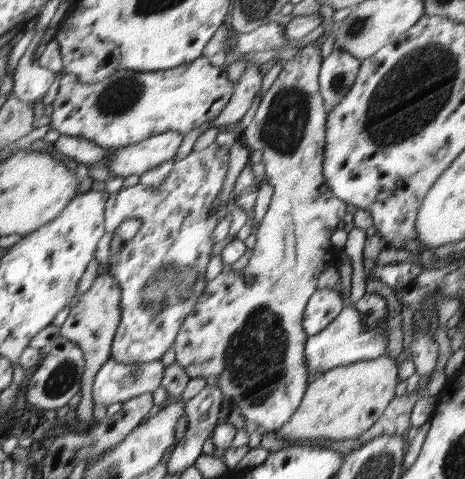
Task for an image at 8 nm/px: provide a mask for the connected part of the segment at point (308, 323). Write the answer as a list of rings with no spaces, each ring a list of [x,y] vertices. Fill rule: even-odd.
[[[331,288],[320,289],[320,294],[307,303],[308,314],[303,314],[303,329],[308,336],[314,336],[326,329],[340,315],[344,308],[344,302],[340,298],[340,292]]]

